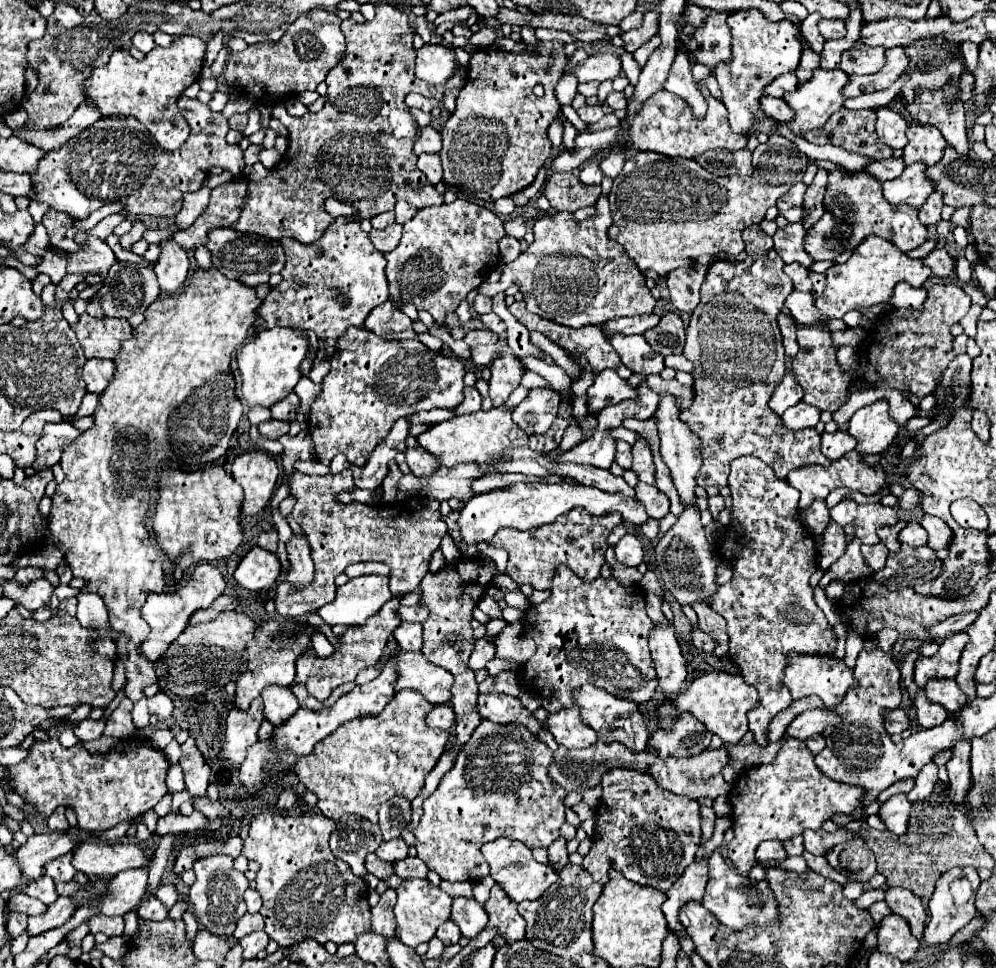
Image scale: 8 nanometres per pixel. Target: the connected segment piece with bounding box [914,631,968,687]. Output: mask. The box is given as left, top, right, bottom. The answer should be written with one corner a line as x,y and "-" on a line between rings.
964,631
946,637
932,657
918,657
914,681
924,687
930,679
954,679
958,675
958,659
968,637

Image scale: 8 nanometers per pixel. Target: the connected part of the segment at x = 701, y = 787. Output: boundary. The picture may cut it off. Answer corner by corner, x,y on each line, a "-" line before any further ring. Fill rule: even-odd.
724,747
714,749
714,751
704,751
700,755
692,755
692,757
674,757
670,755
668,759
662,759
660,755
656,755
654,765
648,767
648,775
654,777
654,781
678,795
686,795
690,799
700,799
700,797
710,797
716,799
718,795
726,795
730,791
730,785
726,785
726,781
720,775
720,769
726,765
728,761
728,751

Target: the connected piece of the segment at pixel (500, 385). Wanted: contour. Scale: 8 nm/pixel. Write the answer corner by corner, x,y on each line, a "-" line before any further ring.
498,355
490,363
490,371
492,371
492,377
488,385
490,385
492,403
502,405
508,399
508,395
520,385
524,367
518,363
516,355

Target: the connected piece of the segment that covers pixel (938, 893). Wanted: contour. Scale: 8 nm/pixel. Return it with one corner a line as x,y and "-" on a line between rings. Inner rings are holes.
964,867
964,869
950,869
946,873
940,875
940,879
936,881
936,889
934,895
928,901
928,911
930,911
930,923
926,925
924,931
924,941
930,947
938,947
942,943
948,943
950,937
962,929
974,915
976,915
976,907
974,907
974,895
976,889
980,885
980,877
976,875
976,869
972,867

